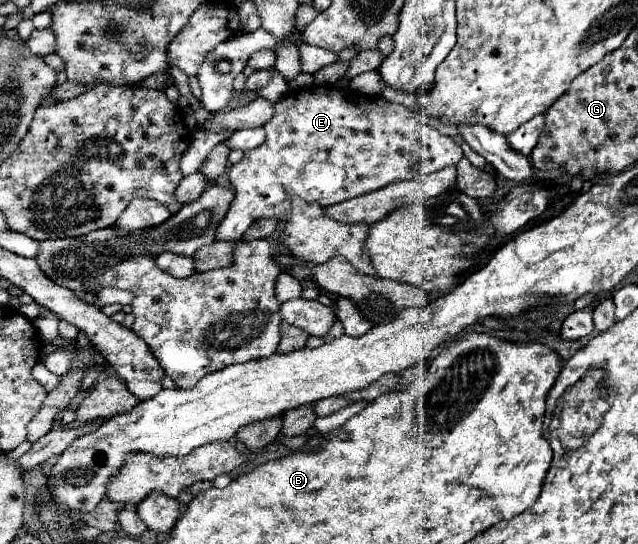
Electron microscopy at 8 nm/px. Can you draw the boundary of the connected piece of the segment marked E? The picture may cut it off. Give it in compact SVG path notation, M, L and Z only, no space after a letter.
M331 85L295 89L295 93L289 91L281 101L275 103L275 113L271 121L265 123L265 131L265 143L253 151L245 151L243 159L229 171L235 199L223 221L217 225L217 241L239 241L247 227L259 217L275 217L283 221L291 209L289 195L297 195L309 203L327 207L383 189L397 181L409 181L441 171L443 167L455 167L463 157L461 147L451 137L441 135L435 127L421 121L421 113L397 103L389 103L381 97L359 99Z

